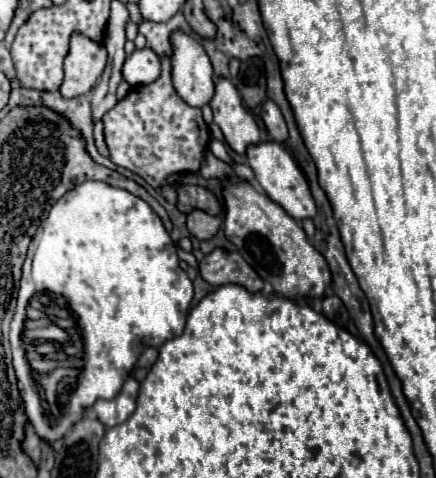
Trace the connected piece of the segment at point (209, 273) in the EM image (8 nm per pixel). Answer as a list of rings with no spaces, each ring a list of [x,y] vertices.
[[[213,249],[205,259],[199,263],[199,273],[211,285],[227,285],[237,283],[249,291],[261,291],[263,279],[255,273],[255,269],[237,253],[225,249]]]

